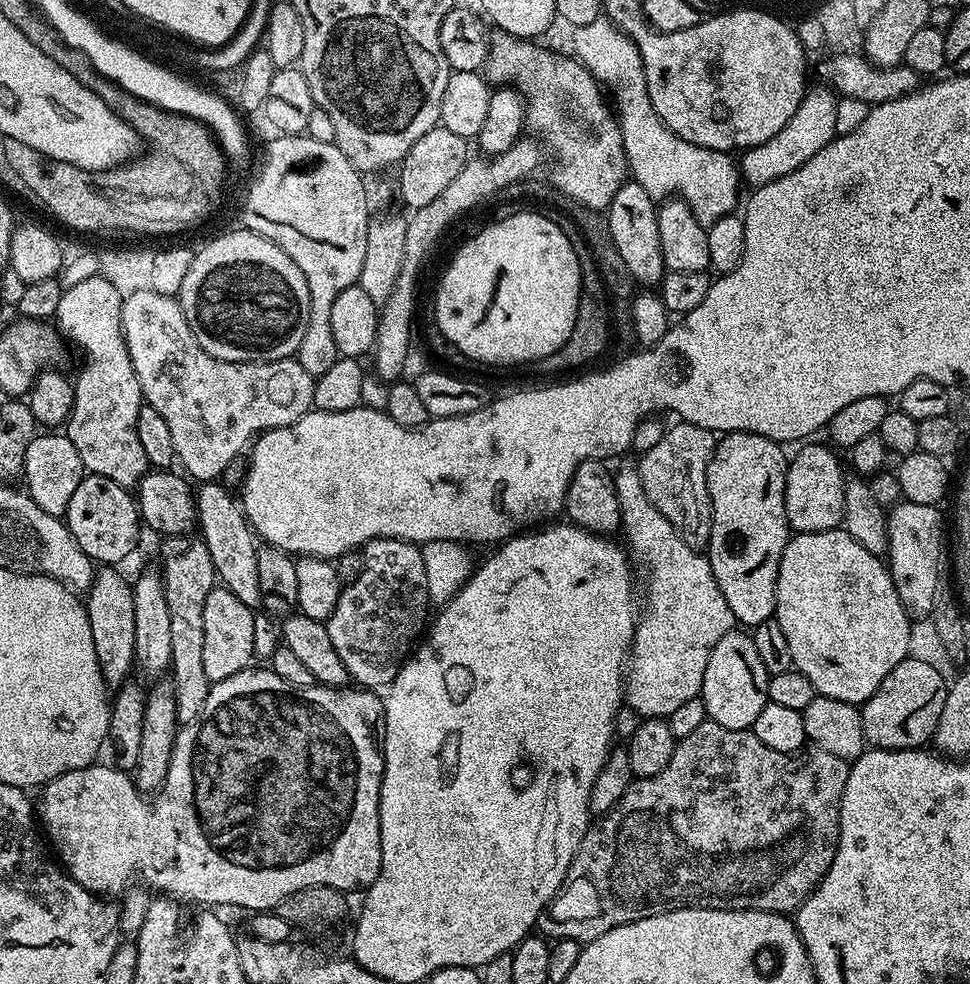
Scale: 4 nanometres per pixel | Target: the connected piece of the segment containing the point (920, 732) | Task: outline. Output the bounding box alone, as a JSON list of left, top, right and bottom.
[860,658,948,750]

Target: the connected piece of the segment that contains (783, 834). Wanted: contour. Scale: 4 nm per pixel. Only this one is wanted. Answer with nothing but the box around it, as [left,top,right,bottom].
[539,720,849,942]

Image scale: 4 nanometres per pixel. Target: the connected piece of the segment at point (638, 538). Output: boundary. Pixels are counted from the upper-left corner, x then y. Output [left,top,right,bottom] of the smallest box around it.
[614,467,737,719]

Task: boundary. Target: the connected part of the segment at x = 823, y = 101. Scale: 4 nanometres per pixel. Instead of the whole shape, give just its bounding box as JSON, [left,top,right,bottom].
[739,86,840,186]

